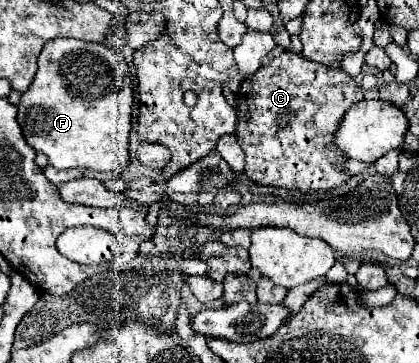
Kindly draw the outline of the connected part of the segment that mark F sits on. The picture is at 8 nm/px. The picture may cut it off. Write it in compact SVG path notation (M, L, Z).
M75 38L49 40L39 54L39 70L17 108L25 140L43 152L53 168L93 168L111 174L125 170L133 90L129 66L113 48Z

